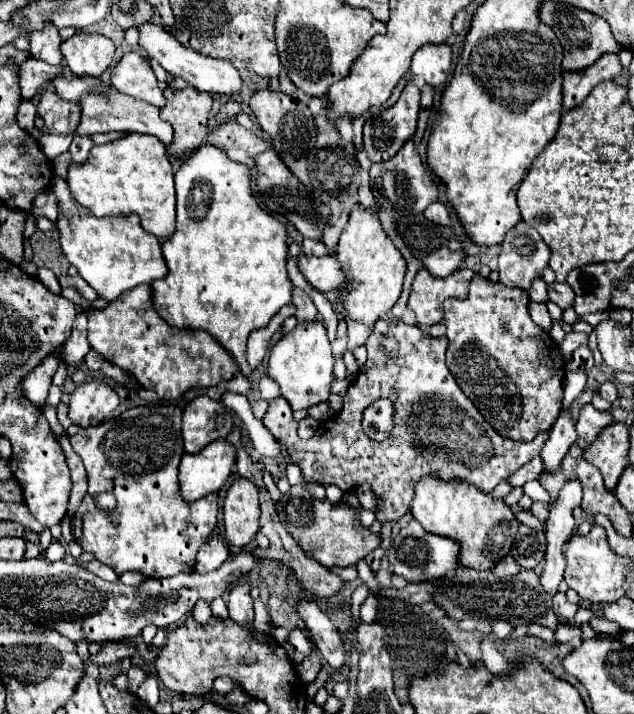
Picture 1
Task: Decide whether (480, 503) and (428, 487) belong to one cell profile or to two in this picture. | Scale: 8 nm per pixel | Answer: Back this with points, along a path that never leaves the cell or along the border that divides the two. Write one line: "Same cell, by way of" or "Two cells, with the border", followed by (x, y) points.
Same cell, by way of (471, 509)

